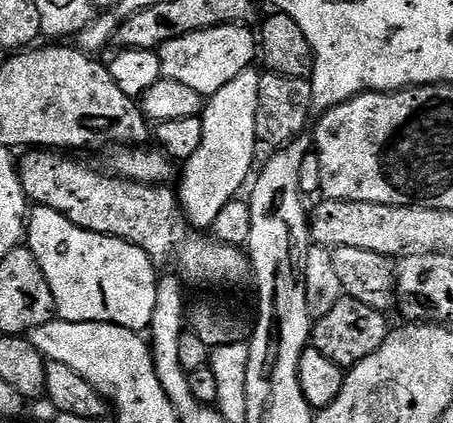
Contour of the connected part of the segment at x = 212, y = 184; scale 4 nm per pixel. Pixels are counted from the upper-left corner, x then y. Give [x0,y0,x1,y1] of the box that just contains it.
[179,69,262,229]

